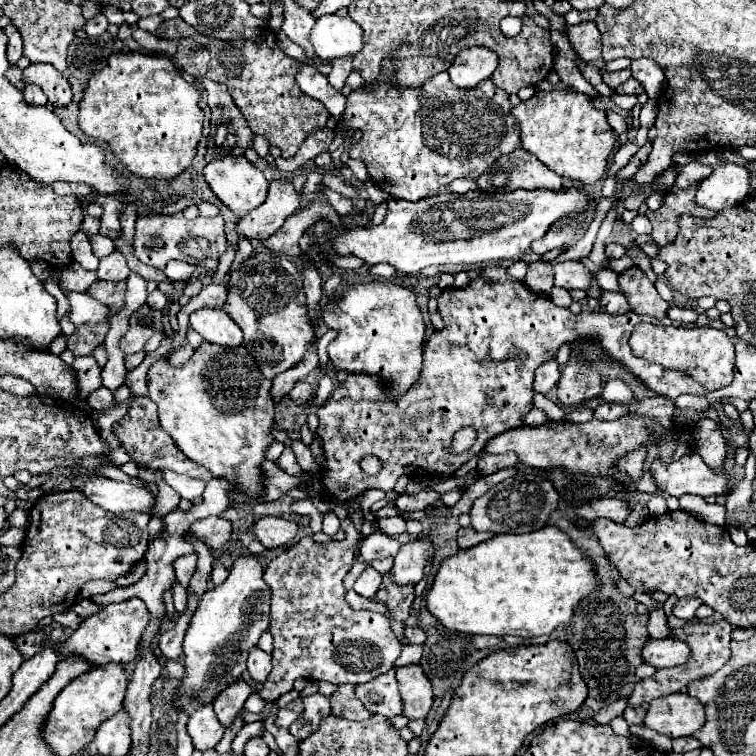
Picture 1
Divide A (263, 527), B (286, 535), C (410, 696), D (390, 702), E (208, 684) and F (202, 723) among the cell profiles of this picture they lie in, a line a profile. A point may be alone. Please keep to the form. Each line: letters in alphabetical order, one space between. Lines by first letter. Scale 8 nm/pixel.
A B
C
D
E
F

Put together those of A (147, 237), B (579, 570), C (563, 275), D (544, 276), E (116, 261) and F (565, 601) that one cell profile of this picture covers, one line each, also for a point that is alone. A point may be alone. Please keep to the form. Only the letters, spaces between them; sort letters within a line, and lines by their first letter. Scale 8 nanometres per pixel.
A
B F
C
D
E

